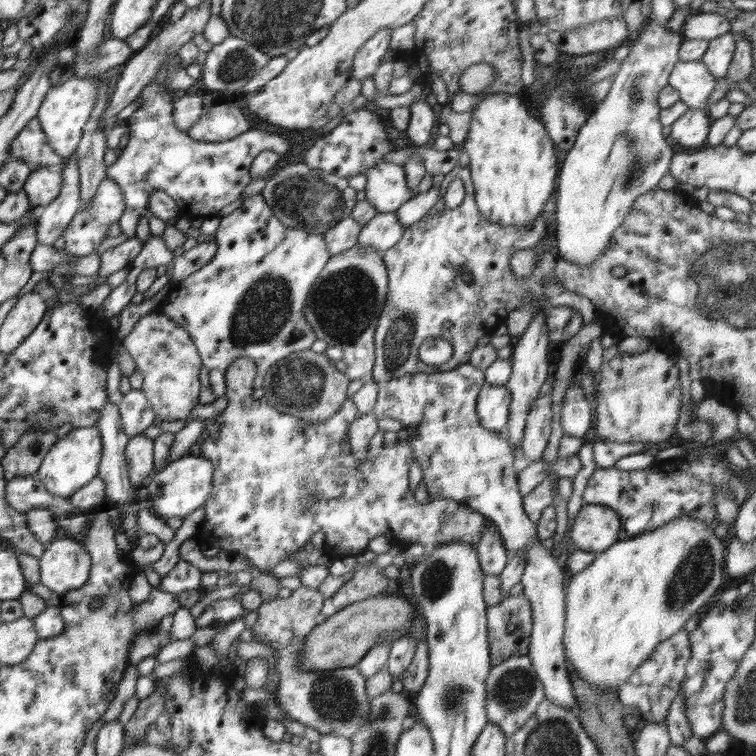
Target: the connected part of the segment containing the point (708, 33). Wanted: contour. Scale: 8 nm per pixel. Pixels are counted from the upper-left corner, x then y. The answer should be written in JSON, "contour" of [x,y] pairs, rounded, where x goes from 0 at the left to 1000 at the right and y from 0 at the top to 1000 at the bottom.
{"contour":[[[937,16],[937,19],[926,17],[915,21],[910,29],[903,32],[902,45],[906,54],[927,52],[939,54],[956,48],[966,41],[966,30],[960,21]]]}

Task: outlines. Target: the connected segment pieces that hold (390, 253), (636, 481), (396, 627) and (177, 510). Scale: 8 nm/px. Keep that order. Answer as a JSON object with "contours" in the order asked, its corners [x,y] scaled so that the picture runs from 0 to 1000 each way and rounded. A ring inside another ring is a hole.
{"contours":[[[[603,220],[595,228],[591,228],[586,233],[586,239],[582,245],[581,255],[582,262],[579,267],[574,270],[574,272],[556,290],[553,294],[544,296],[542,299],[536,302],[534,310],[532,315],[521,324],[519,328],[515,328],[511,335],[505,339],[508,341],[508,351],[511,351],[511,360],[513,366],[513,376],[512,376],[512,390],[509,394],[509,403],[507,405],[505,413],[501,418],[501,425],[496,437],[496,478],[493,488],[491,489],[491,500],[493,500],[500,508],[507,511],[515,503],[529,500],[529,497],[534,497],[540,493],[549,493],[549,492],[587,492],[589,489],[599,488],[606,484],[611,484],[614,480],[620,479],[622,470],[624,464],[631,459],[631,452],[642,443],[651,443],[660,431],[664,431],[669,425],[669,419],[675,413],[680,413],[680,410],[688,410],[692,407],[692,392],[697,389],[697,386],[702,386],[705,389],[705,397],[708,397],[706,402],[704,402],[704,407],[712,407],[716,403],[722,406],[741,406],[741,405],[753,405],[754,407],[761,407],[769,415],[769,431],[775,431],[779,426],[784,423],[788,425],[788,406],[783,402],[783,398],[772,392],[767,392],[761,386],[754,386],[742,378],[742,376],[737,376],[737,370],[734,370],[734,365],[731,365],[731,357],[735,354],[735,339],[733,333],[720,332],[717,339],[714,339],[714,347],[712,347],[712,354],[709,356],[712,360],[706,360],[702,366],[696,366],[694,369],[684,369],[675,354],[675,344],[681,333],[688,333],[693,331],[698,331],[700,328],[708,328],[708,325],[713,325],[716,320],[718,320],[718,312],[721,312],[722,304],[722,291],[716,284],[710,291],[706,294],[700,294],[700,296],[692,296],[692,299],[663,299],[660,294],[656,296],[651,296],[646,294],[642,288],[636,287],[635,279],[630,272],[627,265],[627,247],[626,241],[622,234],[620,220]],[[603,237],[610,237],[614,242],[615,249],[615,258],[614,265],[603,274],[603,275],[593,275],[586,266],[586,259],[590,257],[593,245]],[[594,423],[598,426],[599,431],[595,433],[593,437],[587,437],[585,429]],[[565,447],[583,447],[591,450],[599,458],[599,467],[595,472],[593,479],[581,483],[567,483],[560,480],[554,475],[554,460],[556,456],[565,448]]],[[[880,602],[858,619],[848,622],[790,619],[772,646],[771,669],[796,667],[815,676],[821,690],[817,713],[823,716],[869,701],[899,684],[913,684],[939,694],[948,680],[944,663],[950,647],[963,647],[978,669],[987,665],[993,653],[995,642],[974,632],[968,622],[947,604],[926,603],[923,611],[902,608],[897,614],[881,612]]],[[[524,786],[501,787],[456,803],[431,820],[425,820],[403,844],[403,860],[398,862],[396,886],[442,886],[464,882],[496,852],[516,848],[517,852],[534,839],[542,839],[544,820],[549,817],[549,802]]],[[[251,599],[222,614],[201,632],[194,644],[198,649],[198,660],[204,668],[209,684],[225,687],[229,684],[246,684],[257,675],[271,669],[278,651],[280,651],[280,635],[283,630],[283,615],[278,608],[267,603],[257,603]]]]}

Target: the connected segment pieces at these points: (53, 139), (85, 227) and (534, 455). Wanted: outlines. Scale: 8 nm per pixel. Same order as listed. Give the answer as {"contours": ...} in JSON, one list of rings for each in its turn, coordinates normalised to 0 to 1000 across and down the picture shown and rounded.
{"contours":[[[[95,102],[67,116],[65,124],[60,127],[60,135],[54,138],[48,156],[53,161],[53,169],[61,179],[65,192],[74,204],[90,209],[104,194],[103,188],[107,188],[106,183],[110,183],[112,165],[116,163],[119,149],[126,144],[128,136],[130,118],[131,108],[124,104]]],[[[140,234],[128,249],[120,270],[104,275],[102,286],[95,291],[82,312],[85,313],[86,329],[98,339],[114,339],[127,332],[135,317],[139,316],[143,302],[151,294],[156,294],[163,284],[165,267],[161,250],[148,238]]],[[[713,524],[700,542],[689,594],[693,604],[705,611],[717,610],[720,593],[730,569],[730,524]]]]}

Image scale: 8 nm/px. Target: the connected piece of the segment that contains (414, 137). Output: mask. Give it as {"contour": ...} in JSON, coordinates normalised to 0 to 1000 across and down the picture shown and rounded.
{"contour":[[[562,131],[542,139],[545,156],[542,156],[537,177],[550,194],[562,192],[569,185],[569,175],[574,169],[577,152],[581,149],[579,144],[579,142],[566,139]]]}

